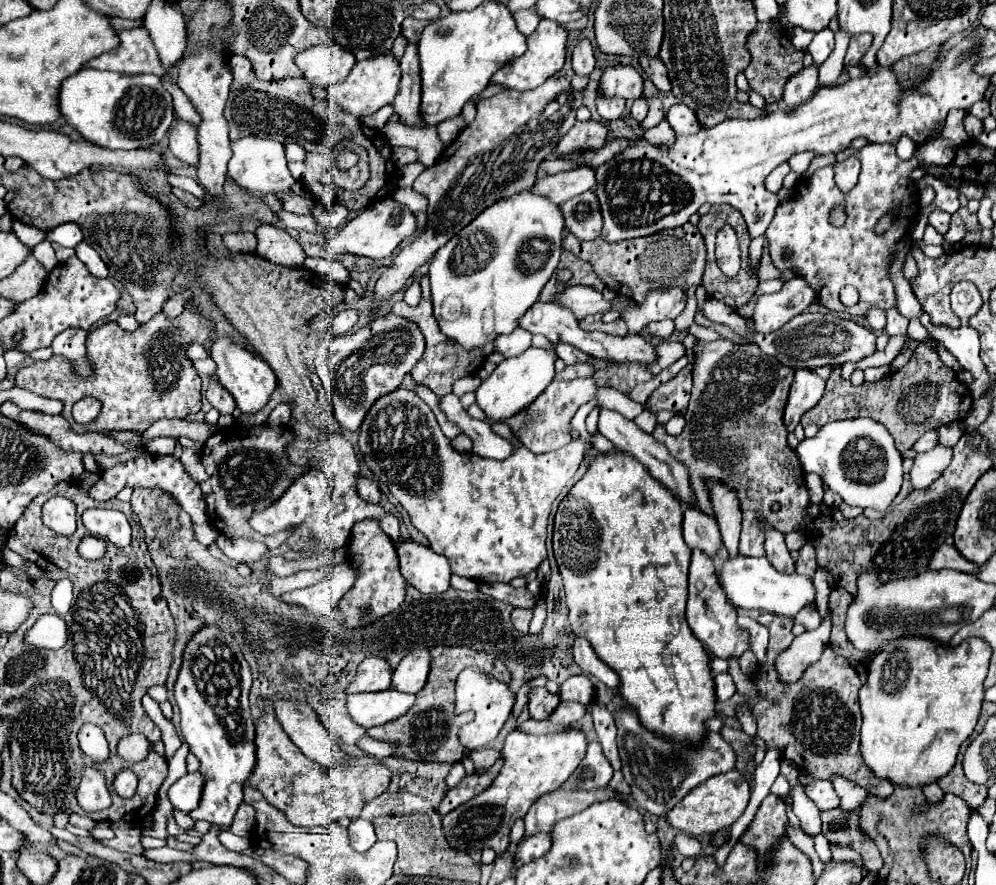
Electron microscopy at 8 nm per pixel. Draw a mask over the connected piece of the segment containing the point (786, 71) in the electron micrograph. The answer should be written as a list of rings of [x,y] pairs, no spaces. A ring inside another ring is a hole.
[[[770,21],[770,23],[758,23],[758,27],[750,33],[750,37],[748,37],[748,49],[752,53],[752,61],[744,69],[744,75],[746,75],[752,91],[760,93],[768,103],[780,101],[786,79],[792,73],[796,73],[796,71],[800,71],[804,67],[802,65],[804,51],[794,49],[794,45],[792,45],[792,41],[788,39],[786,33],[780,33],[780,37],[772,37],[772,25],[776,25],[776,23],[774,21]]]

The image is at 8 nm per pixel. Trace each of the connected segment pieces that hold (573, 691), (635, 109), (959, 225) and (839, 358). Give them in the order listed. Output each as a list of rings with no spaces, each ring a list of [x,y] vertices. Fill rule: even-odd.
[[[572,675],[560,687],[562,701],[578,701],[582,705],[592,705],[596,697],[596,689],[588,675]]]
[[[646,97],[634,99],[634,101],[632,101],[632,117],[634,117],[638,123],[642,123],[642,119],[646,117],[646,113],[648,113],[648,101],[646,101]]]
[[[954,213],[954,215],[952,215],[950,229],[948,229],[948,233],[944,235],[944,241],[946,241],[946,243],[950,243],[950,245],[956,245],[956,243],[960,243],[960,241],[962,241],[962,237],[964,237],[964,235],[966,235],[964,223],[962,223],[962,219],[958,217],[958,213]]]
[[[800,313],[792,321],[788,321],[784,327],[780,327],[774,333],[754,335],[756,345],[770,357],[776,357],[780,363],[788,367],[808,367],[816,369],[822,365],[842,365],[846,361],[860,361],[876,351],[876,335],[874,331],[858,325],[852,319],[840,319],[840,315],[834,313]]]

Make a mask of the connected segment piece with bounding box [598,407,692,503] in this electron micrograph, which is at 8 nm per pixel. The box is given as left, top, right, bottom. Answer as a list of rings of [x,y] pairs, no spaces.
[[[600,407],[600,417],[598,417],[598,431],[610,439],[618,449],[634,455],[648,471],[654,479],[658,479],[660,483],[664,483],[664,487],[672,489],[678,497],[682,497],[682,501],[692,501],[692,489],[690,489],[690,483],[688,483],[688,469],[684,465],[680,465],[674,457],[668,455],[668,451],[664,449],[664,445],[660,445],[652,435],[644,433],[634,421],[622,417],[620,413],[616,411],[608,411],[604,407]]]

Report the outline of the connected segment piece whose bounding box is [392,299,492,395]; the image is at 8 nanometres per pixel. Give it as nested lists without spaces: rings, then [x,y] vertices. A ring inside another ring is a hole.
[[[422,299],[418,307],[410,307],[404,301],[398,301],[398,303],[394,303],[392,313],[396,313],[396,315],[400,315],[400,317],[404,317],[404,319],[408,319],[408,321],[412,321],[412,323],[416,323],[420,327],[420,331],[422,331],[422,335],[426,339],[426,351],[424,351],[422,359],[414,365],[414,369],[410,371],[410,375],[412,375],[412,379],[416,383],[428,385],[436,395],[450,393],[452,391],[452,385],[460,377],[466,377],[470,373],[476,373],[482,367],[484,359],[492,353],[492,345],[484,345],[482,349],[464,349],[458,341],[452,341],[450,337],[442,335],[436,319],[432,315],[432,303],[426,301],[426,299]]]

